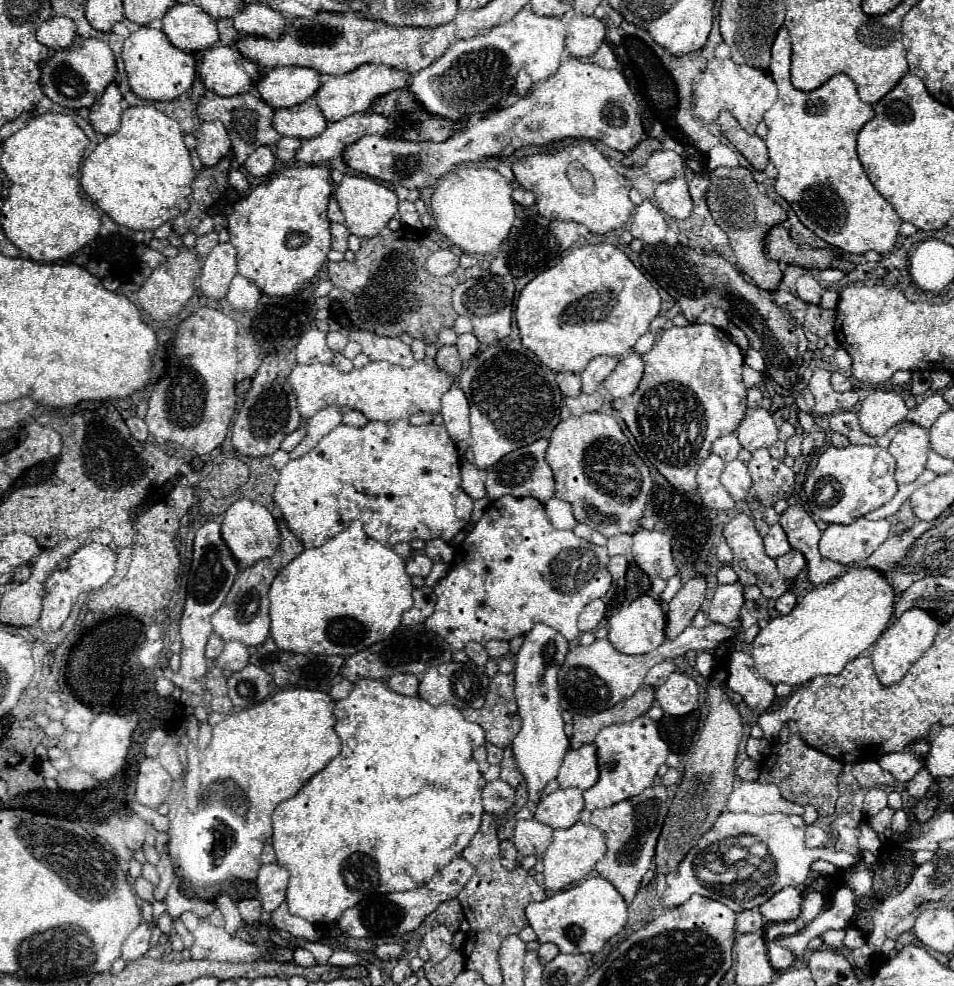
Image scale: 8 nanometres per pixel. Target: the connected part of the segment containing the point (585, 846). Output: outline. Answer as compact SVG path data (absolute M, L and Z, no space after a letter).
M576 821L572 827L556 829L552 845L544 853L544 887L550 891L556 891L584 879L586 875L592 873L594 865L604 855L606 855L606 839L596 827Z

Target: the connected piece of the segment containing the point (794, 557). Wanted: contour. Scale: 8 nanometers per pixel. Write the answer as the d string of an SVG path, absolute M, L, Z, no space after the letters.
M790 549L790 553L776 559L776 565L778 565L780 577L794 579L802 569L806 569L806 557L802 557L802 553L798 553L796 549Z

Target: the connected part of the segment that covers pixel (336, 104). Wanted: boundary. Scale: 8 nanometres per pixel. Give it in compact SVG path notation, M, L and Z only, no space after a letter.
M366 63L366 65L354 69L346 75L340 75L340 77L322 75L322 85L316 93L316 101L318 101L318 107L322 109L322 113L328 121L338 121L338 119L344 119L348 115L368 111L370 105L384 93L390 93L394 89L406 89L408 87L408 77L410 75L402 69Z

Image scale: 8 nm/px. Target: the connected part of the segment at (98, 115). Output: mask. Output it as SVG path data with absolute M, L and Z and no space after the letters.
M114 83L106 87L102 97L90 109L90 121L98 133L112 135L120 125L122 115L122 93Z

